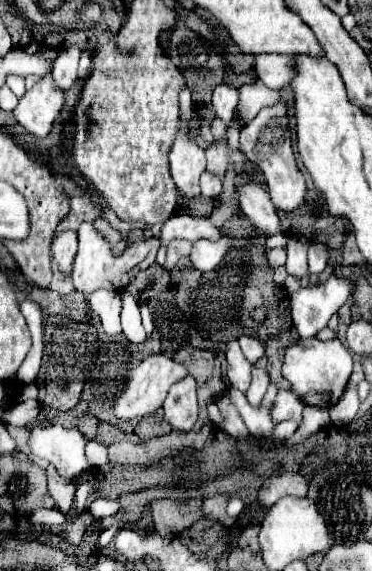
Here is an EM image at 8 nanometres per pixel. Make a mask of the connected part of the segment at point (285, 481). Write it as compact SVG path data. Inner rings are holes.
M281 473L275 477L269 477L261 491L259 491L259 503L263 507L271 507L275 505L277 499L285 497L285 495L295 495L295 497L305 497L309 489L309 483L303 475L299 473Z

